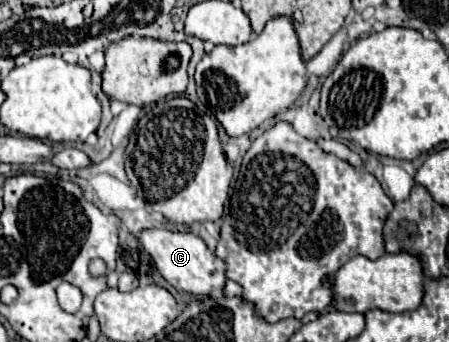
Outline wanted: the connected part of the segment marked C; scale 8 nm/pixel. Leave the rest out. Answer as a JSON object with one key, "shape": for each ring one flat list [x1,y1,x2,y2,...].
{"shape":[[146,229,138,235,142,247,150,253,160,275,182,293,190,295,210,295,214,289,224,289,226,283,226,263,218,259,206,243,194,233,172,233,166,229]]}

